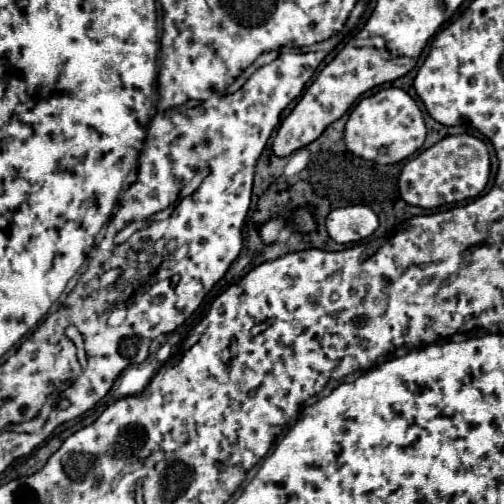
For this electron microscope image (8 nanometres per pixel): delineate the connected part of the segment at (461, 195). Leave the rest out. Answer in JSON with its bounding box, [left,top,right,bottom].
[399,135,489,209]

